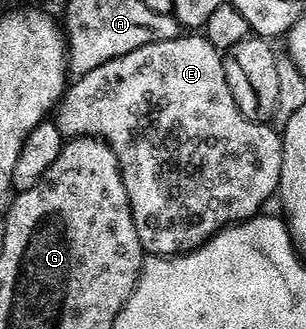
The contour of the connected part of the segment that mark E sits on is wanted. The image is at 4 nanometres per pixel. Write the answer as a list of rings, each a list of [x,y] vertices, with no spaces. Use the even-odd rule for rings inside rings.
[[[190,33],[185,37],[156,45],[144,45],[144,49],[136,49],[136,53],[128,53],[108,65],[100,65],[100,69],[94,69],[92,73],[75,78],[67,86],[62,102],[58,104],[56,114],[52,119],[67,140],[101,139],[112,149],[112,153],[116,153],[116,161],[122,170],[124,189],[128,189],[128,201],[132,209],[132,217],[136,221],[136,233],[140,233],[142,249],[147,256],[183,256],[198,250],[209,239],[213,239],[218,232],[239,223],[245,223],[247,219],[255,218],[265,208],[262,206],[273,195],[275,198],[279,194],[282,185],[282,170],[284,169],[282,135],[274,132],[273,126],[253,123],[244,117],[244,113],[240,113],[236,105],[236,97],[232,97],[232,89],[228,85],[223,52],[215,49],[201,34]]]

